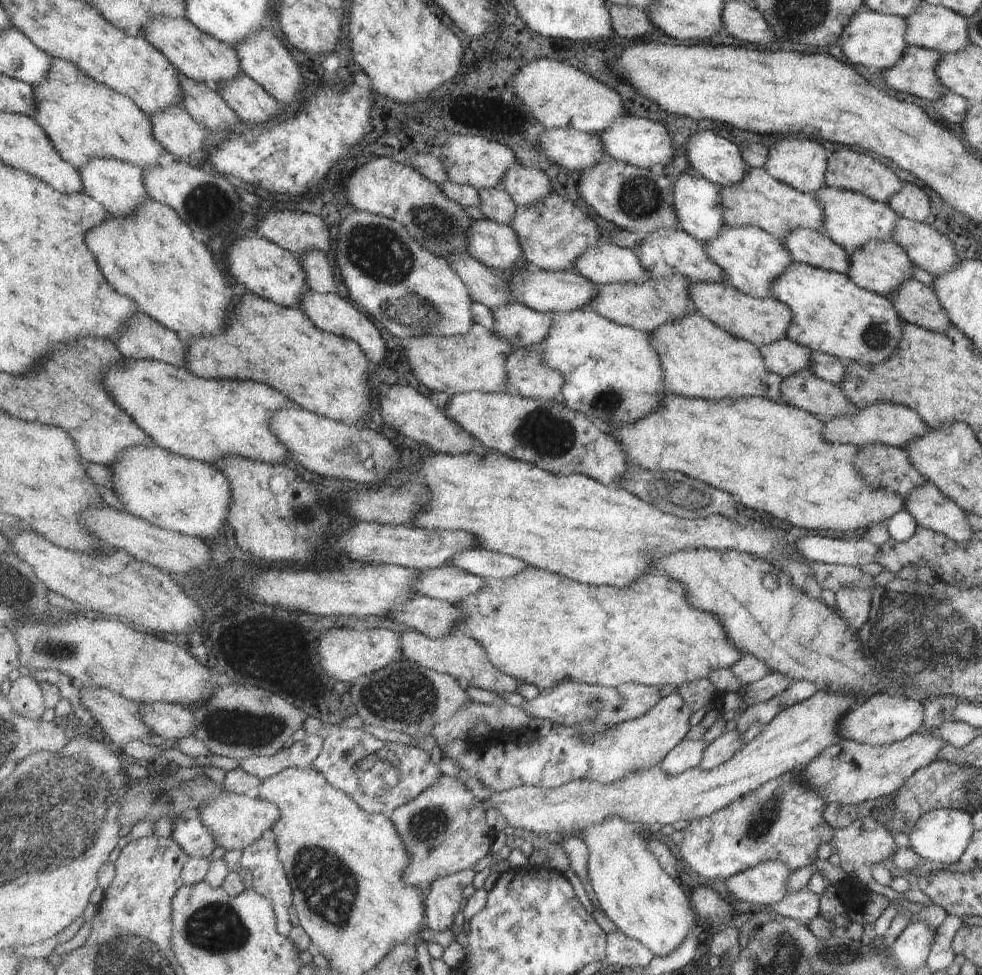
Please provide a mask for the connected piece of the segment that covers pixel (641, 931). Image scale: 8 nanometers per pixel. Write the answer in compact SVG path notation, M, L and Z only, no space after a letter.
M607 818L607 822L601 822L579 836L589 846L589 879L595 902L618 930L631 939L641 942L641 945L649 948L656 957L665 958L675 950L679 950L685 938L692 933L691 900L685 896L683 888L663 870L662 864L650 852L648 842L652 834L642 833L639 828L640 824L625 822L623 818Z

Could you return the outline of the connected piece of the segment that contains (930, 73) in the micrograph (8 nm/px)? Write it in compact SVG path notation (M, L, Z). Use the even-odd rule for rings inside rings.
M909 45L895 66L879 71L879 78L895 92L911 94L931 104L937 102L946 91L945 86L939 82L939 76L935 76L939 58L939 52Z

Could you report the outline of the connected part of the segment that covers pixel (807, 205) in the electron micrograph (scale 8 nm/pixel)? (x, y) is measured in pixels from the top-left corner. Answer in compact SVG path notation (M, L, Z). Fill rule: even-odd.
M745 168L748 170L747 178L737 186L723 186L722 192L723 218L726 226L743 228L755 226L779 241L787 232L797 229L809 229L820 234L823 233L823 208L815 198L808 193L801 193L789 186L774 180L763 168Z

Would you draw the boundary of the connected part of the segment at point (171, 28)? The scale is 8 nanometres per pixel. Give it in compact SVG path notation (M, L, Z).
M153 18L151 26L147 26L147 30L143 30L141 35L174 63L182 72L182 76L187 76L195 82L214 86L243 74L237 50L183 18Z

